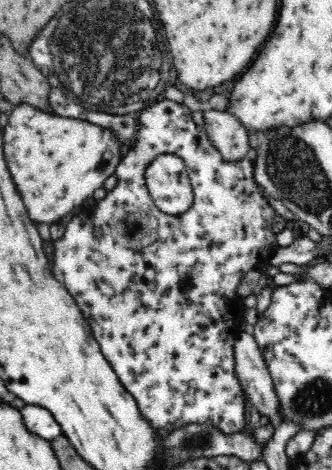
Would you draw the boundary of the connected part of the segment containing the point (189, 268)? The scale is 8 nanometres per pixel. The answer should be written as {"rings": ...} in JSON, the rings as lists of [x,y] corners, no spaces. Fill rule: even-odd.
{"rings":[[[163,97],[136,114],[137,136],[135,136],[133,145],[125,149],[121,163],[117,166],[115,172],[117,185],[104,198],[96,201],[93,214],[91,212],[80,213],[74,217],[67,217],[62,222],[65,227],[63,235],[57,240],[52,239],[54,246],[52,271],[55,278],[69,292],[69,295],[76,300],[81,314],[89,324],[93,338],[99,343],[102,355],[105,356],[107,363],[115,371],[119,382],[125,387],[125,391],[133,396],[133,400],[137,403],[137,409],[139,409],[139,415],[143,415],[143,419],[149,421],[150,427],[155,430],[169,430],[176,427],[180,428],[182,425],[188,424],[187,422],[198,422],[199,424],[206,422],[207,425],[219,428],[219,431],[224,434],[234,434],[248,429],[247,409],[249,408],[243,387],[237,378],[234,359],[237,326],[239,319],[245,312],[241,307],[242,300],[237,295],[237,288],[241,278],[247,272],[269,265],[270,258],[277,247],[275,238],[277,234],[286,229],[287,220],[277,214],[264,196],[263,190],[260,190],[260,187],[255,183],[252,161],[243,157],[239,161],[224,162],[219,149],[213,146],[204,131],[204,127],[197,125],[191,114],[192,110],[187,108],[184,103],[177,103]],[[167,154],[173,154],[184,161],[194,191],[194,201],[191,208],[184,214],[177,216],[165,214],[157,208],[145,181],[145,172],[149,168],[149,164],[158,159],[159,156]],[[182,283],[189,283],[191,288],[184,292]]]}

